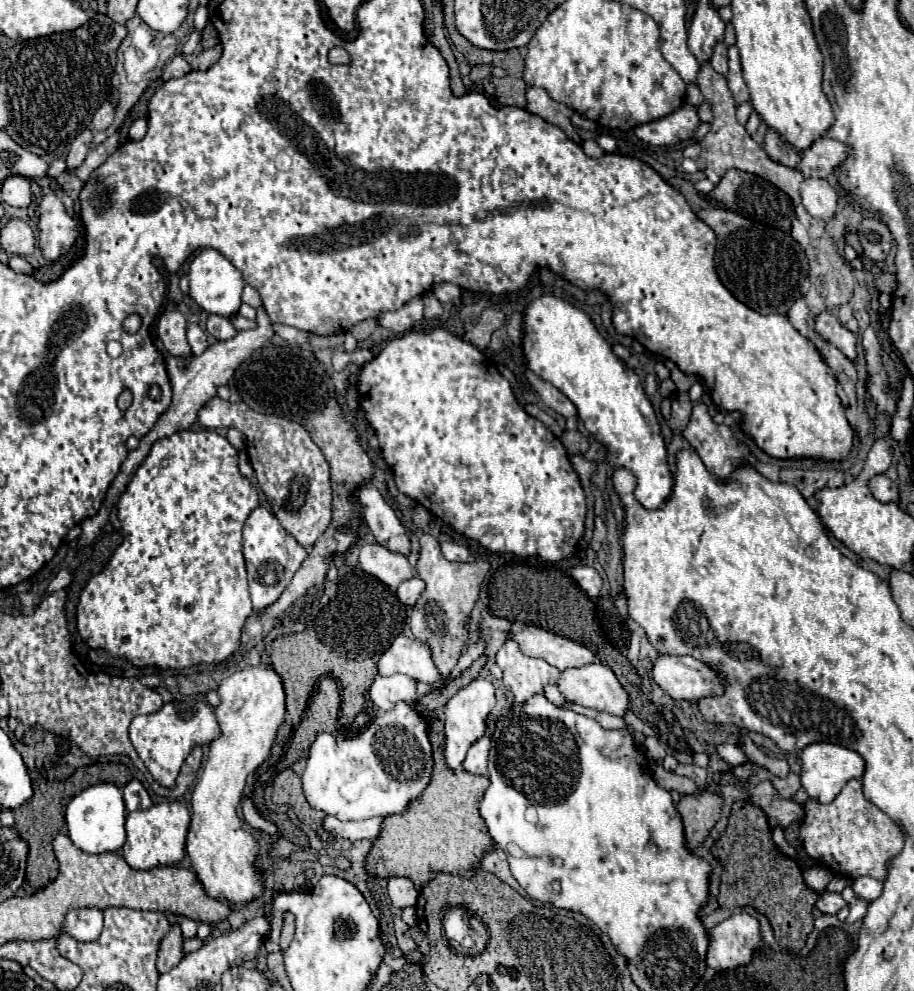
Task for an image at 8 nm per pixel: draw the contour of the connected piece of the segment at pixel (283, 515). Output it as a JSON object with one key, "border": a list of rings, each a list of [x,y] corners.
{"border":[[[218,397],[208,401],[198,411],[198,425],[202,425],[204,429],[234,427],[246,435],[246,453],[256,471],[258,483],[272,505],[272,513],[302,547],[312,547],[332,519],[332,489],[328,463],[322,451],[312,443],[308,431],[286,417],[262,415],[252,411],[246,403],[230,403]]]}

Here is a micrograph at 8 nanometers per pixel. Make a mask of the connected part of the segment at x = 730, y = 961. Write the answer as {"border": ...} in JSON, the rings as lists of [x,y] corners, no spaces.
{"border":[[[746,913],[732,915],[708,931],[706,965],[716,971],[746,965],[760,945],[760,925]]]}

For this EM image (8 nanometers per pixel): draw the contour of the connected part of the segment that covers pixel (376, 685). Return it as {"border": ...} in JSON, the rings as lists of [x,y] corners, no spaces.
{"border":[[[378,675],[370,687],[370,699],[380,711],[390,711],[400,701],[412,705],[418,699],[416,683],[406,675]]]}

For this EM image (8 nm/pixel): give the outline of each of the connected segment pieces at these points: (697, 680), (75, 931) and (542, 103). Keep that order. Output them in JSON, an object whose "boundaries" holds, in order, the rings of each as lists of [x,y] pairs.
{"boundaries":[[[[658,655],[656,661],[652,661],[652,679],[654,683],[672,699],[686,699],[686,701],[698,701],[700,697],[708,695],[720,695],[722,683],[718,681],[716,673],[704,665],[702,661],[696,661],[692,657],[676,657],[676,655]]],[[[72,909],[68,911],[61,935],[69,935],[81,942],[90,942],[100,937],[102,911],[100,909]]],[[[530,87],[528,89],[528,93],[526,93],[526,97],[528,97],[528,111],[530,113],[534,113],[534,115],[538,115],[538,117],[542,117],[546,123],[550,123],[550,125],[556,125],[556,127],[560,127],[566,135],[568,135],[568,139],[572,139],[574,143],[580,143],[580,135],[576,133],[576,129],[572,127],[572,123],[570,123],[570,115],[572,115],[572,109],[568,109],[566,105],[562,105],[562,103],[556,103],[544,89],[540,89],[540,87]]]]}

